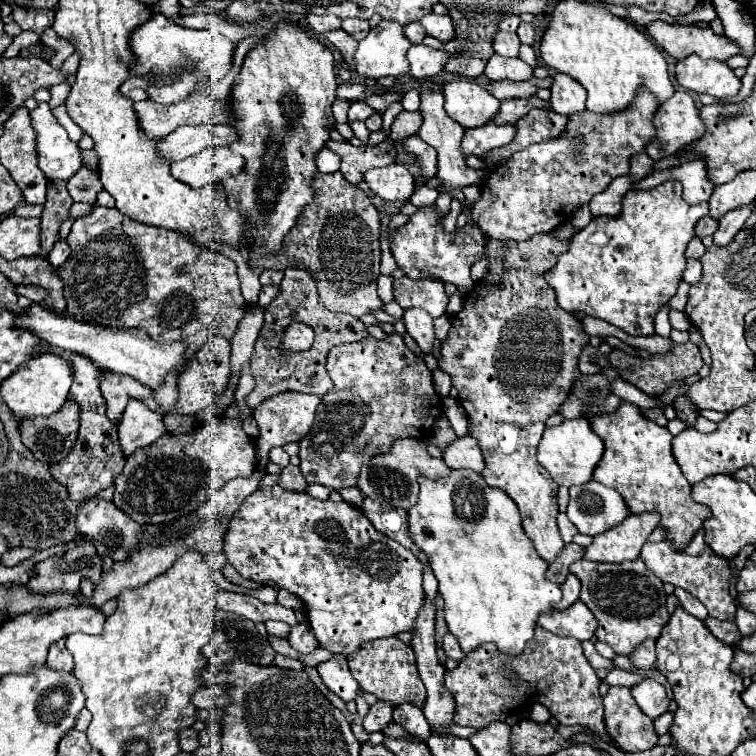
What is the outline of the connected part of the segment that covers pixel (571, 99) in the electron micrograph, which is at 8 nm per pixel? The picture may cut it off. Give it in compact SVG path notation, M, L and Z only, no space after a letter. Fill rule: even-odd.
M555 75L553 87L551 87L551 109L561 115L573 115L585 111L585 99L587 91L575 81L569 79L569 75Z

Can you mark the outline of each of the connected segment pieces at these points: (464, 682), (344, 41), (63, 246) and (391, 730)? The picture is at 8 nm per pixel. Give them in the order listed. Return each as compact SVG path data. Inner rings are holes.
M537 627L533 641L529 641L525 645L523 655L519 655L519 657L509 659L507 655L497 655L497 649L493 647L493 643L483 643L481 647L477 647L477 651L467 653L467 657L463 661L459 661L457 669L445 673L445 687L455 697L455 703L457 703L457 725L485 729L493 721L505 721L509 711L515 713L520 705L524 709L525 705L526 708L529 707L532 701L539 701L551 711L551 715L561 725L581 723L581 725L591 727L605 741L609 741L605 727L603 727L603 699L599 695L599 685L601 685L601 679L595 675L595 669L585 659L583 651L581 651L581 641L577 641L573 637L553 635L541 627ZM511 671L515 671L519 675L517 681L507 679L507 673L511 673Z
M335 29L335 31L325 31L323 33L323 39L327 39L329 43L333 43L339 51L341 51L341 55L343 55L343 59L345 59L345 63L353 69L355 67L355 63L353 63L353 51L355 51L355 47L357 47L357 43L343 31L343 29Z
M57 239L53 245L53 251L47 255L47 259L53 261L55 267L61 267L65 263L65 259L69 257L69 253L71 253L71 249L69 249L67 239Z
M389 723L385 729L383 729L383 733L387 735L387 737L395 737L395 739L413 739L413 735L411 733L407 733L401 725L397 725L397 723Z

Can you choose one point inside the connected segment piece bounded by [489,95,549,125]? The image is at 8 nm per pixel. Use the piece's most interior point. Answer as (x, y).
(511, 109)

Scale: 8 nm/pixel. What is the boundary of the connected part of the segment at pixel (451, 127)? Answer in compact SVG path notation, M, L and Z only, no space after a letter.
M427 83L421 87L421 115L423 115L423 125L419 129L419 137L437 149L437 155L439 155L439 165L437 165L437 179L441 179L441 185L439 185L439 191L443 193L449 193L453 189L463 189L467 185L473 185L473 183L481 183L483 181L483 171L473 171L467 167L465 163L465 157L461 155L461 139L463 139L463 133L465 133L465 127L461 127L459 123L455 123L445 107L443 107L443 95L441 95L441 85L433 85L433 83Z

